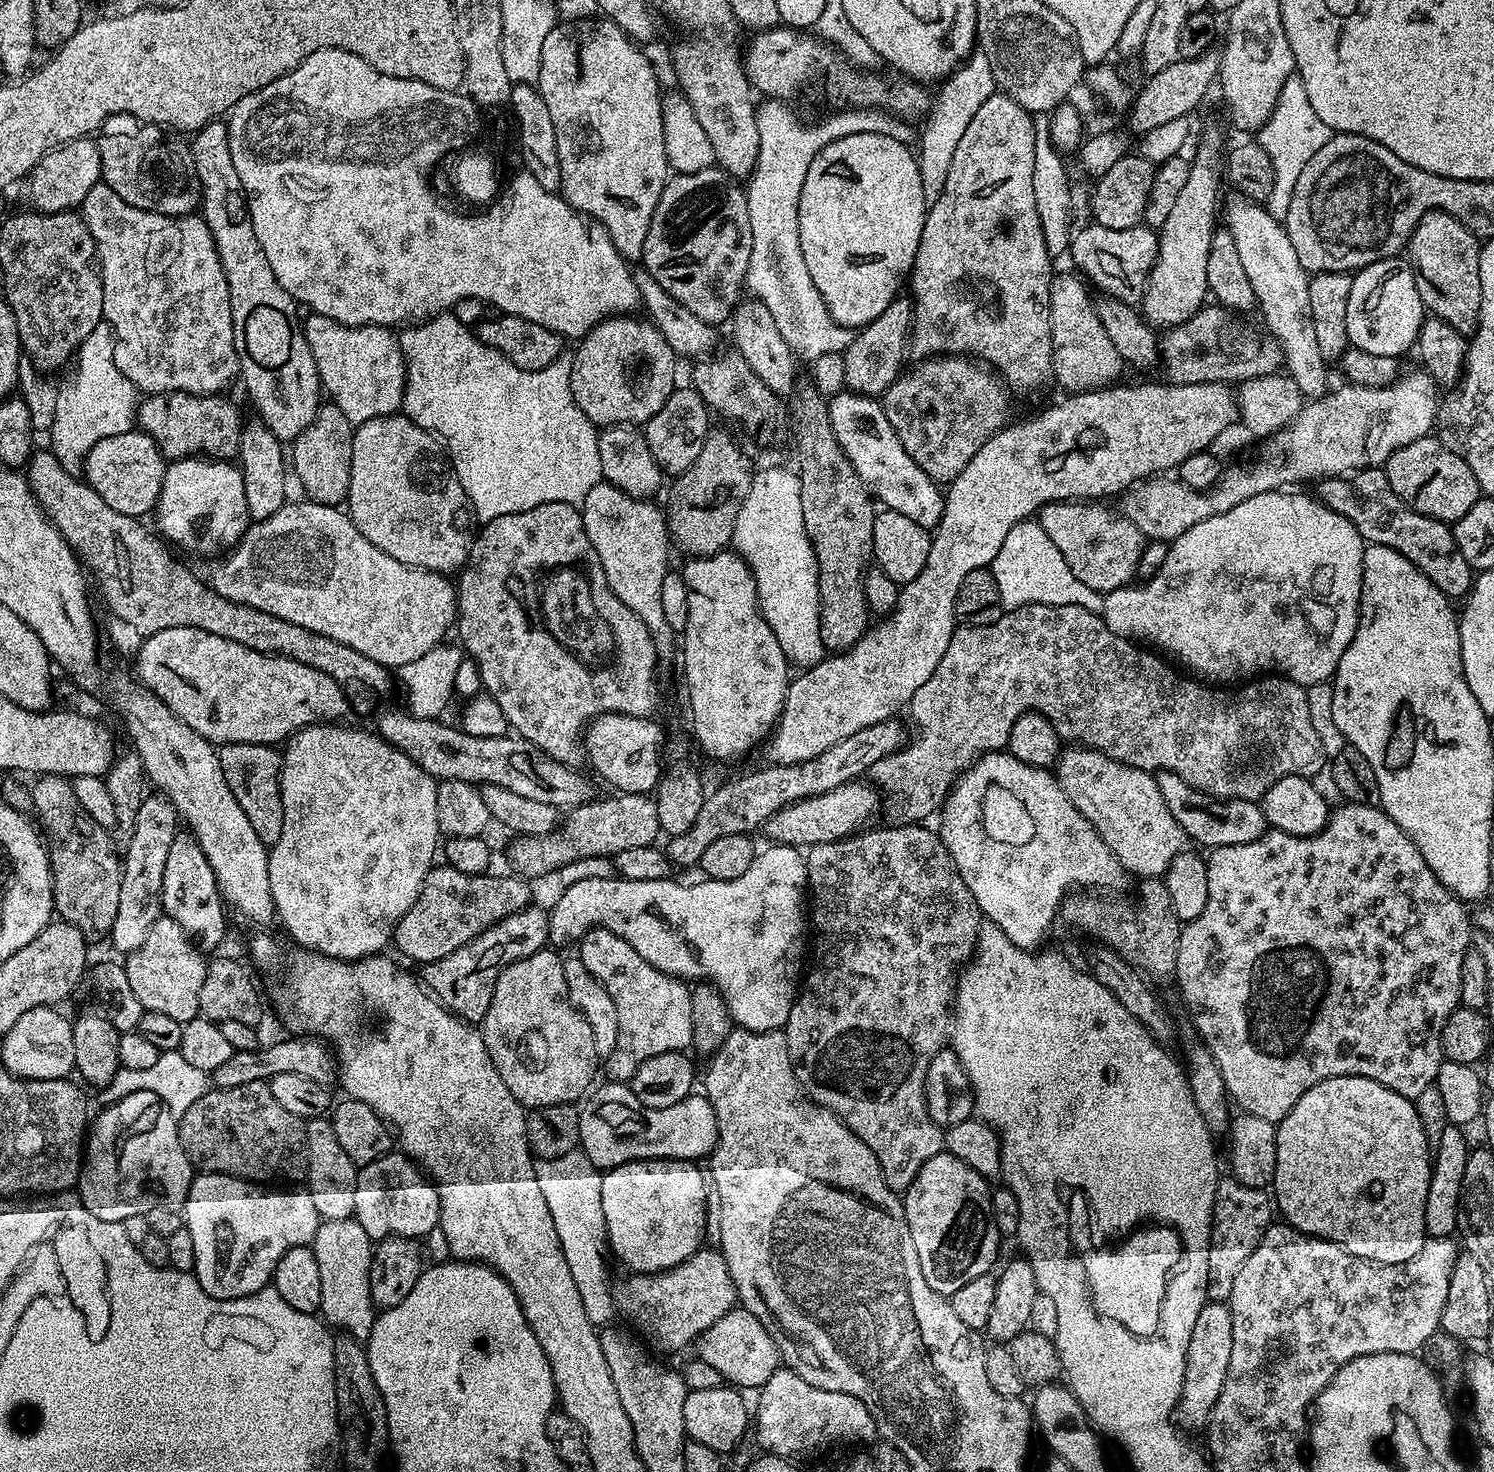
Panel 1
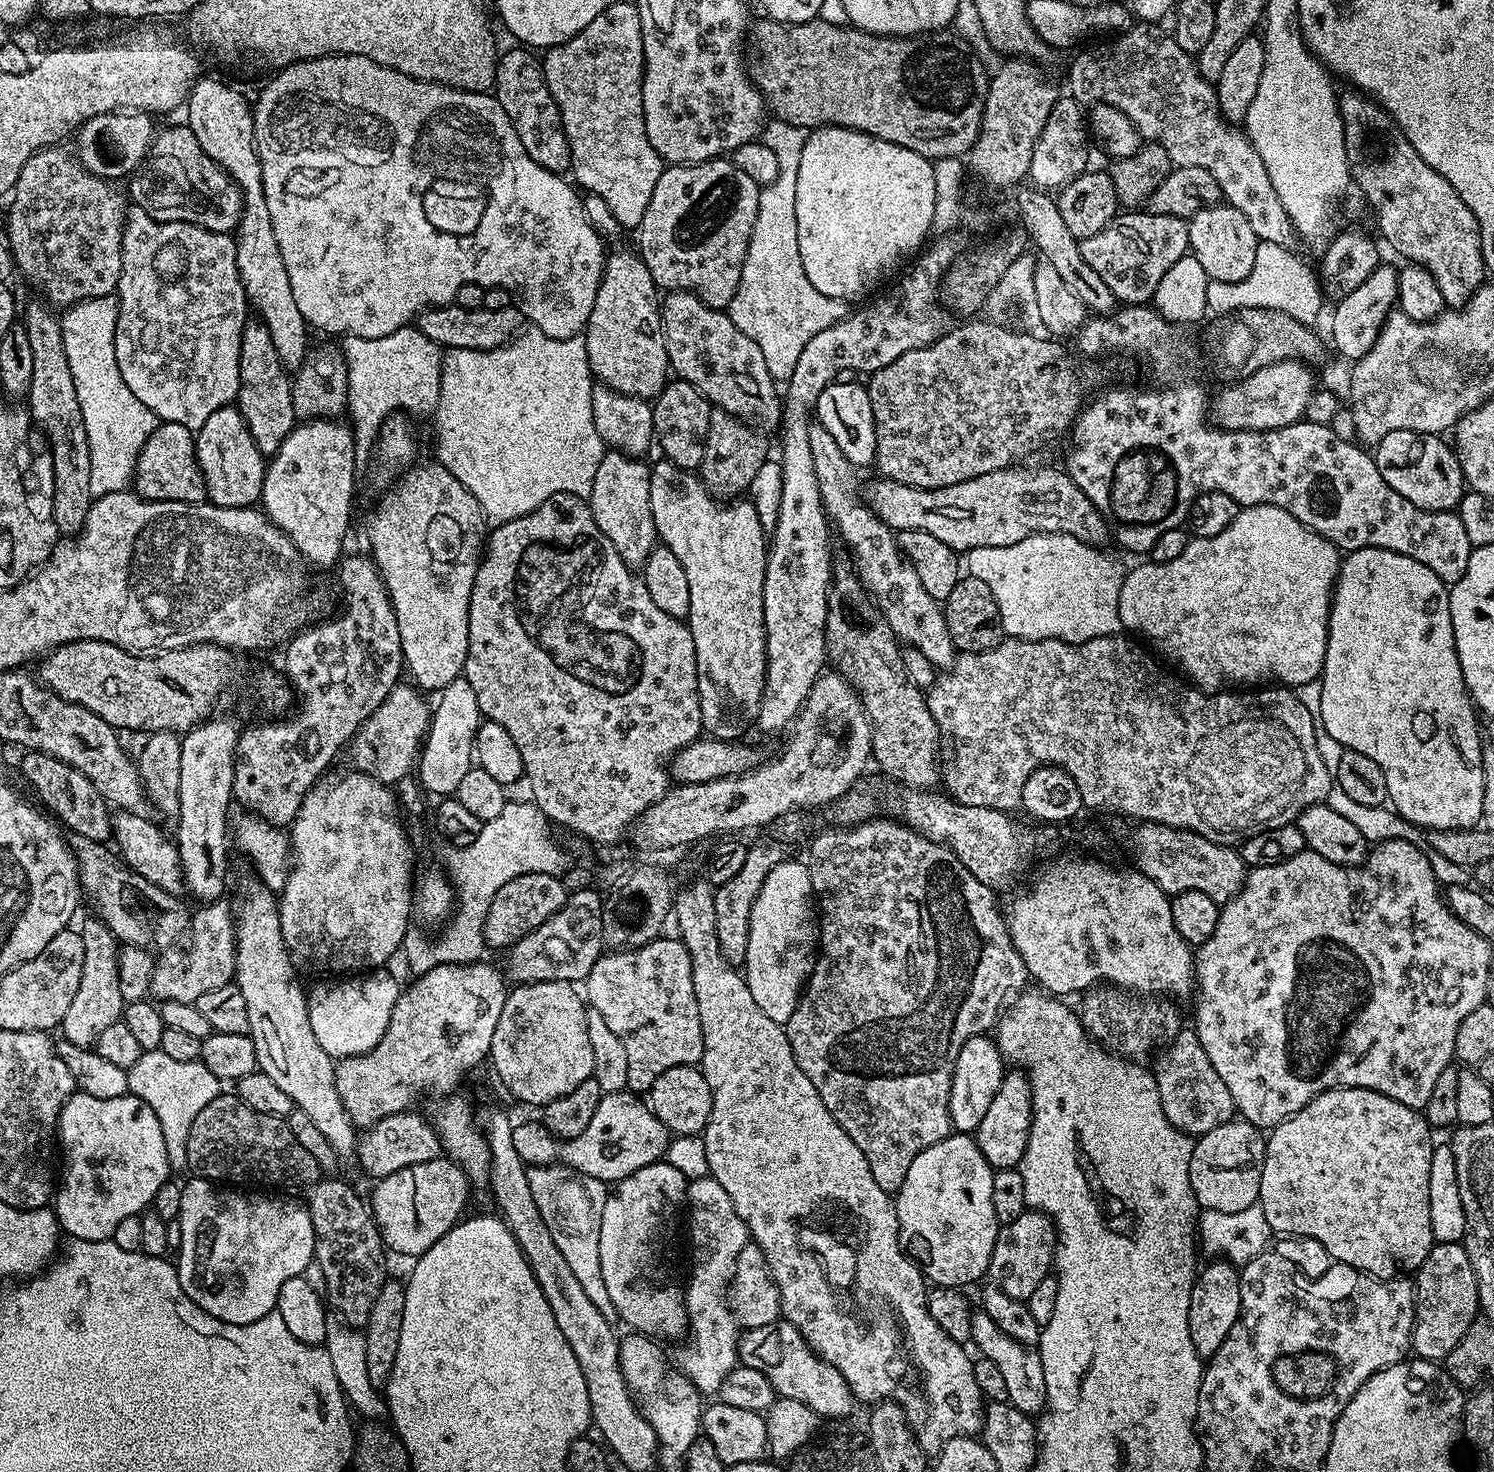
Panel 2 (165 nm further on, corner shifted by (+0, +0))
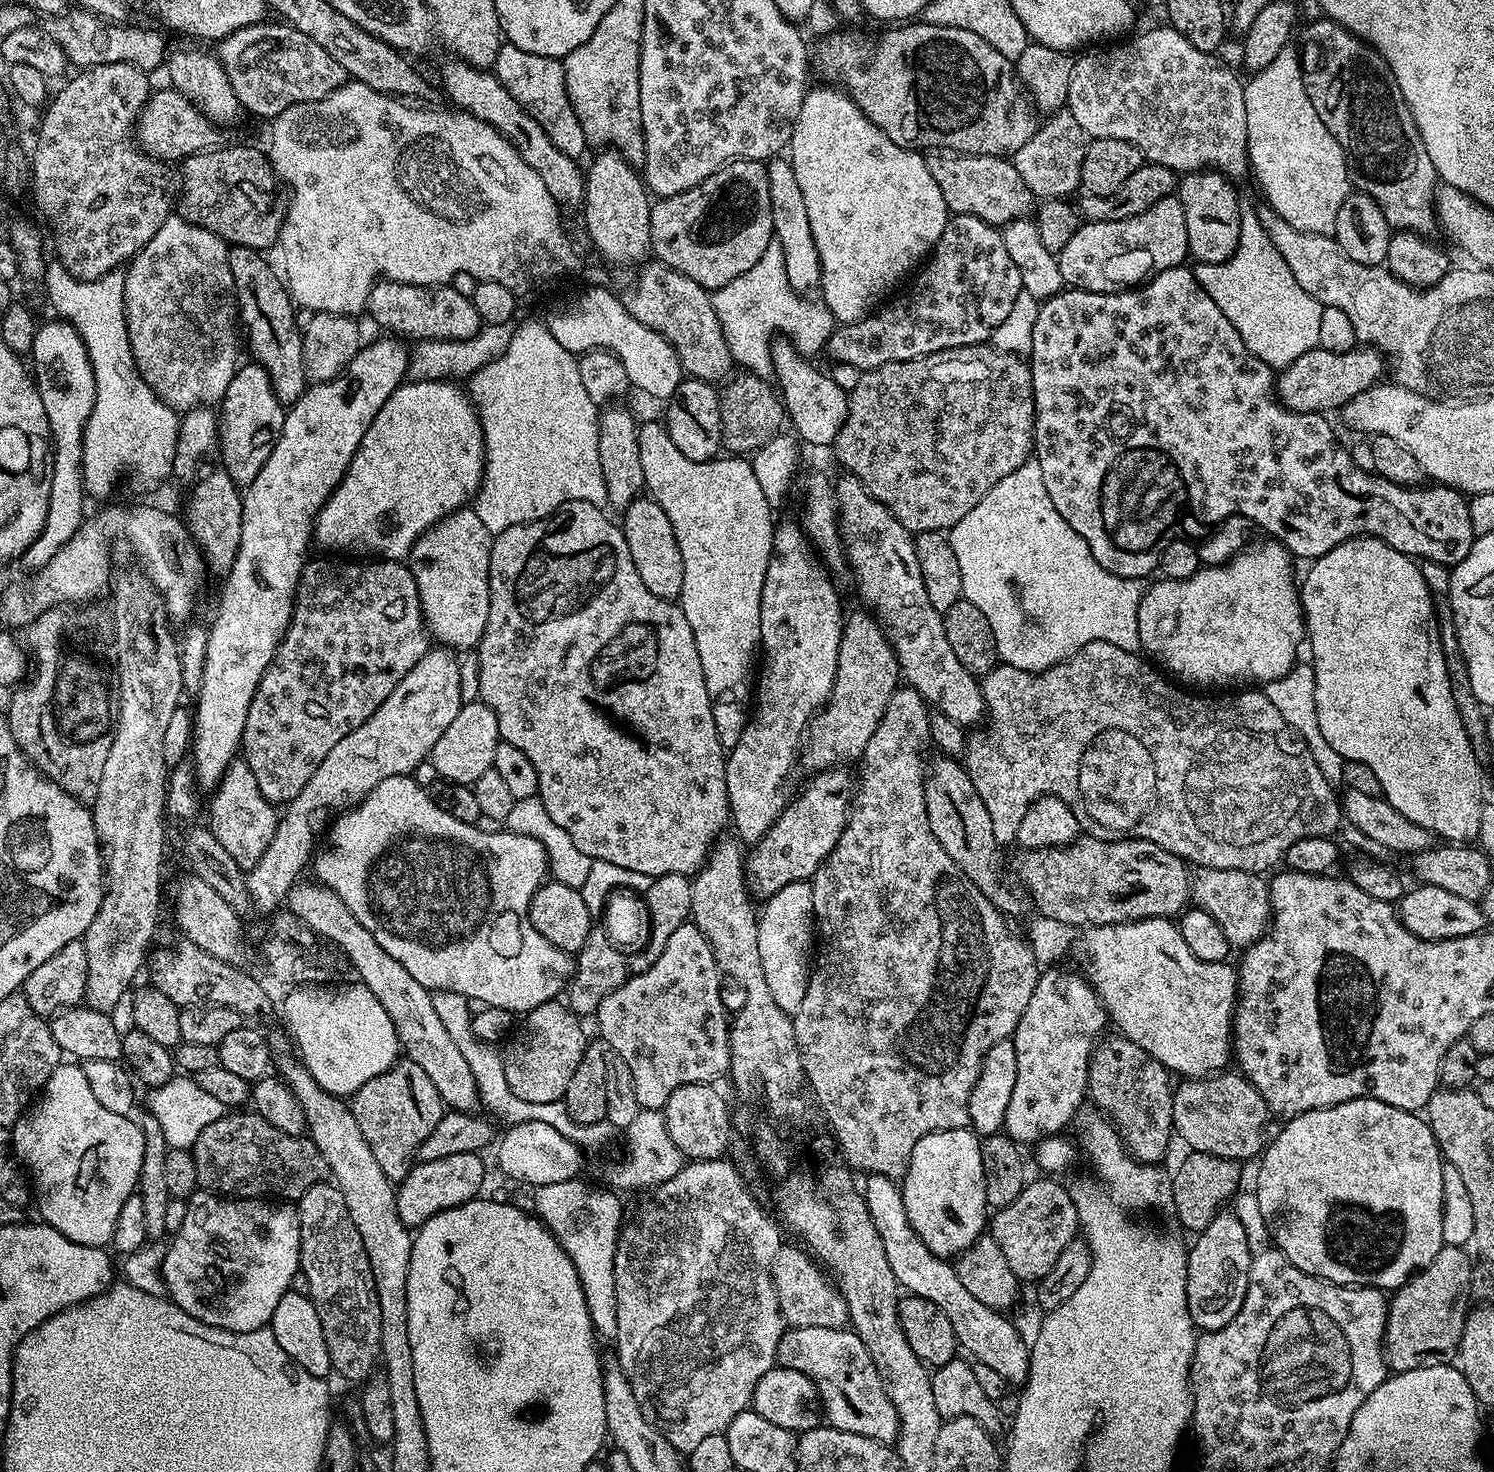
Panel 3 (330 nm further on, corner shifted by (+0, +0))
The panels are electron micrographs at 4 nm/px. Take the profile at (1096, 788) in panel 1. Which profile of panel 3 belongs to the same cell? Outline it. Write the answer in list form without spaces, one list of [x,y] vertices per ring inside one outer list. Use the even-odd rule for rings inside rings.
[[[1200,868],[1197,873],[1190,884],[1191,899],[1222,926],[1222,934],[1233,949],[1243,950],[1265,935],[1270,924],[1269,885],[1265,881],[1263,884],[1257,873],[1222,868]]]

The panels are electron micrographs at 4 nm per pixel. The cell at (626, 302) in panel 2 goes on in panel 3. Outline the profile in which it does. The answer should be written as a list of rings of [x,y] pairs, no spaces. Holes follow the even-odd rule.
[[[600,150],[595,155],[592,165],[587,165],[586,168],[587,186],[582,205],[588,236],[596,243],[602,259],[609,260],[620,268],[628,268],[636,263],[639,265],[645,259],[643,256],[649,255],[652,247],[650,193],[641,173],[625,162],[619,152]]]

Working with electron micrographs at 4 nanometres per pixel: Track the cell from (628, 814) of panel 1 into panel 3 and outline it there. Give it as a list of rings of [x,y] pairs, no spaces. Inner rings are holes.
[[[856,612],[853,616],[851,613],[845,619],[832,692],[824,707],[809,720],[806,739],[798,749],[799,767],[804,767],[808,774],[848,766],[851,760],[859,761],[898,687],[896,676],[898,680],[901,671],[892,643],[875,615],[864,612]]]

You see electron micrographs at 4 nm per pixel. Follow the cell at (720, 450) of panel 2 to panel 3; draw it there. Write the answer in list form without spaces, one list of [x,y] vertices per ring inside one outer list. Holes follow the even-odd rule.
[[[740,370],[723,385],[725,388],[719,389],[722,410],[722,444],[727,451],[728,448],[732,451],[729,453],[751,454],[762,446],[766,446],[766,442],[781,435],[783,428],[780,427],[786,424],[786,409],[777,389],[768,383],[769,381],[763,376]]]

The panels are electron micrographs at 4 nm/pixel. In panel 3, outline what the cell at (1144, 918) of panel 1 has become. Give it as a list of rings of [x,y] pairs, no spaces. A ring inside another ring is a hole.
[[[1115,1034],[1107,1040],[1101,1039],[1092,1050],[1092,1058],[1088,1061],[1088,1092],[1090,1098],[1100,1104],[1099,1109],[1106,1113],[1116,1125],[1124,1147],[1130,1155],[1142,1164],[1159,1165],[1160,1159],[1168,1152],[1168,1143],[1174,1140],[1172,1126],[1172,1093],[1174,1080],[1162,1062],[1152,1059],[1134,1042],[1130,1042],[1123,1034]]]

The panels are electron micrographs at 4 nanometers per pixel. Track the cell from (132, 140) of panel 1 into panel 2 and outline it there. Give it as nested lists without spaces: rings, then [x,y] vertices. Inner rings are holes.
[[[187,126],[157,131],[146,158],[127,184],[131,203],[146,210],[155,220],[187,222],[211,232],[232,234],[242,218],[242,194],[238,186],[213,162],[210,154],[198,146],[198,138],[194,138]]]

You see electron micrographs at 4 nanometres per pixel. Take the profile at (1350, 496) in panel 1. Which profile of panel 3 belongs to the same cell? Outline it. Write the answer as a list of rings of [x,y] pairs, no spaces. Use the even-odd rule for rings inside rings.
[[[1181,266],[1179,268],[1167,268],[1162,270],[1156,276],[1151,277],[1147,282],[1127,289],[1122,292],[1084,292],[1081,288],[1072,288],[1071,290],[1062,290],[1058,295],[1050,297],[1040,304],[1040,313],[1034,322],[1034,334],[1032,335],[1032,350],[1030,353],[1030,367],[1032,369],[1032,393],[1034,394],[1034,402],[1036,403],[1036,430],[1034,433],[1034,458],[1042,466],[1042,482],[1046,486],[1046,494],[1050,494],[1050,502],[1054,506],[1054,510],[1058,510],[1058,514],[1062,514],[1062,518],[1068,525],[1077,532],[1078,535],[1090,546],[1090,550],[1094,554],[1094,558],[1106,570],[1113,572],[1115,576],[1125,576],[1127,580],[1137,578],[1148,578],[1151,572],[1157,571],[1160,563],[1160,555],[1171,540],[1177,539],[1178,532],[1176,528],[1181,528],[1181,533],[1192,534],[1188,532],[1196,532],[1200,528],[1200,524],[1208,524],[1207,526],[1215,526],[1221,520],[1225,520],[1227,516],[1241,515],[1248,519],[1253,525],[1256,524],[1260,528],[1265,528],[1267,535],[1273,540],[1279,540],[1293,557],[1300,556],[1305,562],[1317,560],[1322,554],[1326,554],[1330,550],[1334,550],[1334,546],[1338,546],[1342,542],[1352,540],[1355,536],[1372,536],[1375,540],[1381,540],[1390,545],[1394,550],[1398,550],[1404,556],[1410,556],[1417,561],[1438,562],[1439,564],[1447,564],[1455,566],[1458,562],[1462,562],[1462,558],[1466,558],[1466,554],[1470,554],[1470,546],[1474,539],[1472,527],[1470,526],[1470,510],[1468,509],[1468,500],[1465,493],[1447,486],[1431,486],[1432,488],[1424,488],[1425,486],[1409,486],[1407,484],[1395,484],[1384,479],[1383,476],[1375,475],[1366,470],[1359,469],[1352,461],[1349,449],[1343,444],[1336,444],[1336,436],[1332,433],[1330,425],[1324,421],[1325,417],[1318,412],[1291,412],[1279,403],[1274,395],[1274,369],[1266,362],[1262,362],[1262,358],[1258,358],[1248,349],[1246,342],[1242,342],[1242,338],[1238,334],[1238,330],[1234,330],[1234,326],[1230,322],[1230,318],[1226,318],[1226,314],[1222,314],[1222,310],[1218,310],[1218,302],[1214,302],[1214,298],[1210,298],[1210,294],[1206,294],[1206,290],[1198,282],[1195,271],[1191,267]]]

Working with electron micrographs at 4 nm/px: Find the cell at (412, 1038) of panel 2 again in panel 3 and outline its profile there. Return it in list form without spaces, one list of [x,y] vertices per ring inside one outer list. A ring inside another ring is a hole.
[[[407,1058],[397,1059],[392,1067],[370,1078],[370,1082],[353,1092],[350,1107],[354,1122],[358,1122],[358,1130],[362,1130],[362,1138],[366,1138],[378,1166],[382,1166],[382,1174],[393,1182],[408,1177],[422,1142],[430,1138],[446,1111],[446,1105],[438,1090],[434,1090],[434,1082],[430,1082],[426,1070]]]

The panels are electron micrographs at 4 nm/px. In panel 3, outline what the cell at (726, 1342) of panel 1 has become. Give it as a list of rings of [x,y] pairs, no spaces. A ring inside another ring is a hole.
[[[789,1327],[778,1342],[776,1364],[798,1370],[816,1384],[822,1416],[831,1427],[850,1434],[862,1434],[881,1442],[892,1442],[900,1429],[898,1414],[882,1386],[882,1378],[862,1342],[847,1327]]]

